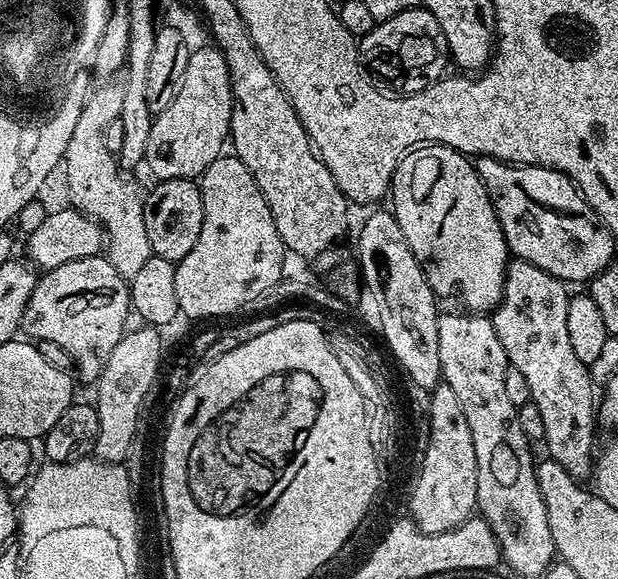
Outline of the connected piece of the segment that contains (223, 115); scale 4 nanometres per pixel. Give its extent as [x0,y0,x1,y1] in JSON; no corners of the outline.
[144,47,234,181]

